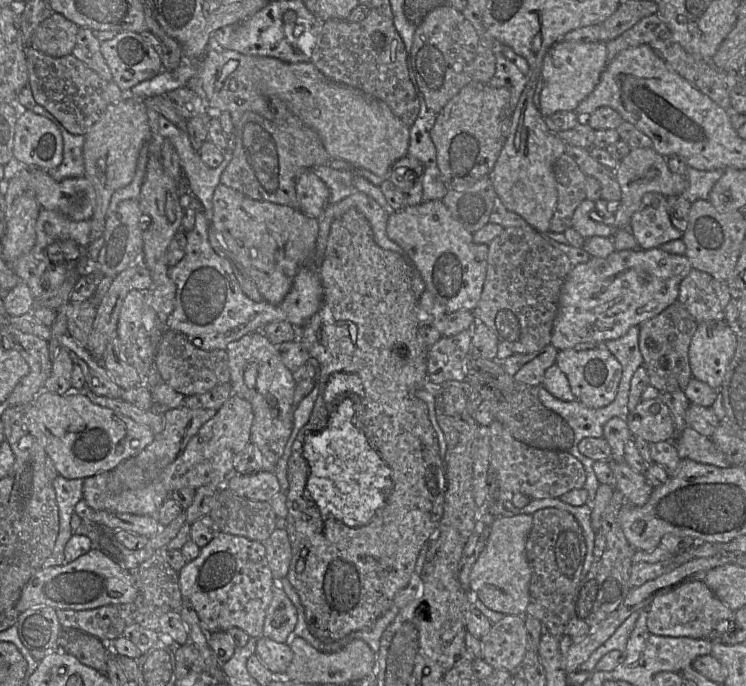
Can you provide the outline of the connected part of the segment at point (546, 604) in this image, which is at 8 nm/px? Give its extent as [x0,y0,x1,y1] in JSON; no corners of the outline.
[526,508,587,638]

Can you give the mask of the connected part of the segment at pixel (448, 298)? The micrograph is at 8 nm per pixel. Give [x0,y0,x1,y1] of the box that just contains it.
[387,200,489,314]

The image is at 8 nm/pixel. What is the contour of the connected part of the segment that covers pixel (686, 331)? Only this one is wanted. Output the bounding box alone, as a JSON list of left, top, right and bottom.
[639,301,698,392]

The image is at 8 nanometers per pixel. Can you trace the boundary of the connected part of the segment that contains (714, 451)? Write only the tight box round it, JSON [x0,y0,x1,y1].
[673,427,730,468]

